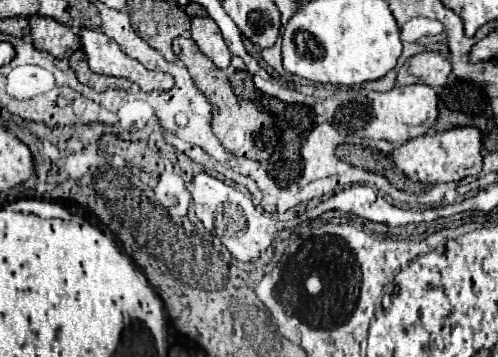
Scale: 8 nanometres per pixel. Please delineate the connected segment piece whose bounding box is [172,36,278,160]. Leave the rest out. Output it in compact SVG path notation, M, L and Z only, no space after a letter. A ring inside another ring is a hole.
M178 36L172 40L172 50L174 54L184 62L184 66L188 68L196 88L206 96L206 100L212 104L212 132L216 134L216 138L220 140L220 144L232 152L234 156L244 156L250 160L268 160L270 154L276 148L278 142L278 134L274 130L274 122L270 118L270 114L266 112L258 112L258 108L252 102L246 102L242 98L238 98L228 82L228 76L224 70L216 68L198 48L196 42L192 38L186 36Z

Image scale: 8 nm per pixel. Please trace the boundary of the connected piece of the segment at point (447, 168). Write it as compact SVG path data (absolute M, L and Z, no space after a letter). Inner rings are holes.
M452 128L446 132L428 132L412 138L392 150L394 164L410 178L422 184L458 182L482 170L482 134L478 128Z

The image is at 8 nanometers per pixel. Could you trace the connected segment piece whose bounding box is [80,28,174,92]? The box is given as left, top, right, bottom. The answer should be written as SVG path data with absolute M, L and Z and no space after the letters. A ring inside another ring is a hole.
M80 30L80 42L82 50L88 58L88 66L96 74L108 74L108 76L122 76L132 80L140 86L142 92L162 92L170 90L174 80L172 76L164 72L152 72L146 70L138 60L126 56L120 46L110 40L102 30Z

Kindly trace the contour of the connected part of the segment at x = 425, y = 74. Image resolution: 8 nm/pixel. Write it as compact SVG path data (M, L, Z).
M422 52L404 62L396 74L396 84L426 84L432 88L448 82L450 64L438 52Z

